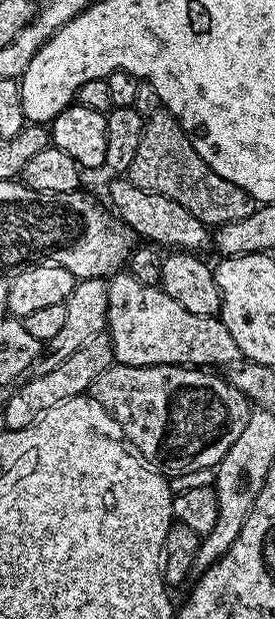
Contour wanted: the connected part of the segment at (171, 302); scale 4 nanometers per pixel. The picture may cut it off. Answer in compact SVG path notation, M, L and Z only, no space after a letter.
M115 275L113 277L115 280L111 279L108 284L110 290L110 309L106 314L108 339L114 346L114 358L117 363L128 366L181 364L183 366L213 366L218 369L224 367L225 364L237 365L243 359L240 346L236 344L232 334L228 334L228 326L224 326L221 318L204 314L188 314L188 310L184 310L180 302L167 296L161 287L142 284L134 275L125 275Z

